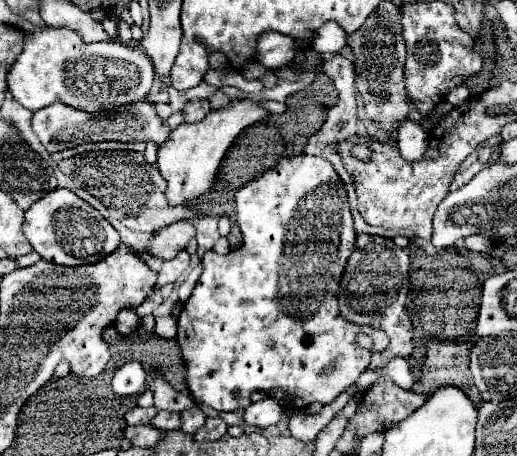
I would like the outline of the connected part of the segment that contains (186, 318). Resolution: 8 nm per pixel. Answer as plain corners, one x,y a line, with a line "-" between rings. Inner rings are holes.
298,155
292,159
282,159
278,161
276,167
268,169
266,173
262,173
260,177
252,179
250,183
246,183
238,193
236,193
236,219
242,231
242,245
234,251
230,251
228,255
218,255
214,251
206,251
206,255
202,257
202,277
198,279
190,299
186,301
180,317
178,317
178,343
182,349
182,357
186,361
186,379
188,379
188,387
190,393
194,397
194,401
198,405
210,405
216,411
234,411
234,409
244,409
250,405
250,393
254,391
262,391
266,395
270,395
272,399
276,399
280,405
286,407
308,407
310,403
332,403
346,387
350,387
356,377
368,367
370,363
370,351
362,349
356,343
356,337
360,333
366,333
368,337
372,337
374,341
374,351
382,353
386,351
390,339
384,331
374,329
374,327
366,327
366,325
352,325
348,321
344,321
344,317
340,317
338,313
338,283
344,271
344,265
354,249
356,243
356,233
352,227
352,215
350,215
350,205
348,205
348,197
346,197
346,189
338,177
338,173
334,171
334,167
322,159
322,157
312,157
312,155

